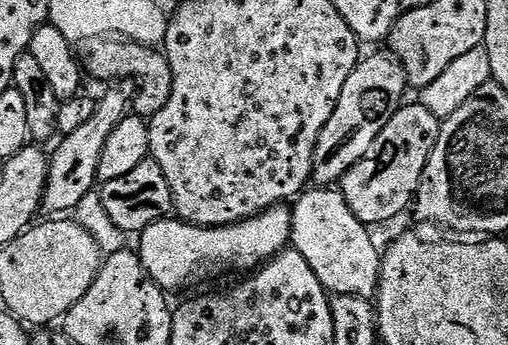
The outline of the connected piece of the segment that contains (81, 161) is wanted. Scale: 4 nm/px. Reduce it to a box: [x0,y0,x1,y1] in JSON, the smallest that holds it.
[41,87,128,219]

